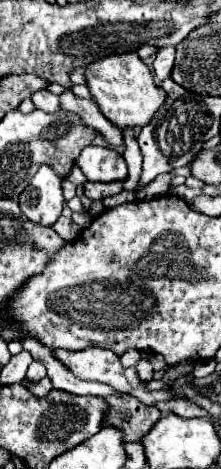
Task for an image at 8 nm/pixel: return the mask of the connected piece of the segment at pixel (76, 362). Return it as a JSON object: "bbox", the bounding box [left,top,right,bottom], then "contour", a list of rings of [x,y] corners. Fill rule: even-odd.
{"bbox":[55,346,183,406],"contour":[[[89,346],[85,350],[57,350],[55,356],[81,380],[95,380],[95,382],[103,382],[103,384],[109,384],[113,388],[117,388],[119,392],[124,394],[130,394],[135,396],[140,402],[147,406],[154,405],[155,402],[167,402],[176,399],[181,396],[183,392],[181,390],[173,390],[170,388],[168,391],[163,389],[159,391],[149,391],[145,388],[144,383],[141,383],[135,368],[125,368],[121,366],[117,354],[113,354],[111,350],[105,350],[105,348],[97,348],[97,346]]]}

